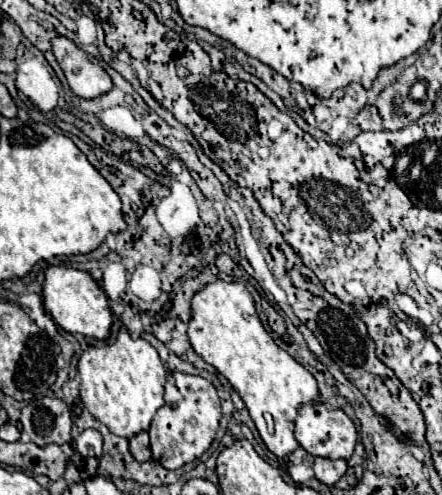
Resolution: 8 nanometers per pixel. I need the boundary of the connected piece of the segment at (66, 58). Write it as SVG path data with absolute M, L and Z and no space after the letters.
M55 36L55 40L51 40L51 46L73 94L79 98L95 98L111 90L111 78L99 60L81 50L73 40Z

